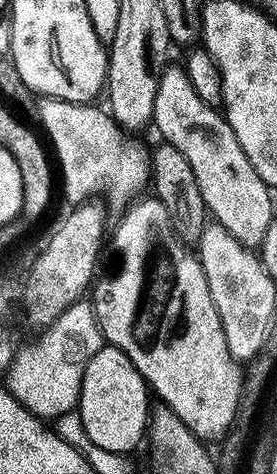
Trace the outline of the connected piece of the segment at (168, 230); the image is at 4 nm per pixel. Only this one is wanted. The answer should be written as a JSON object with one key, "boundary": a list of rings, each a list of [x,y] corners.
{"boundary":[[[139,197],[134,200],[122,212],[123,215],[119,219],[119,224],[115,227],[115,236],[110,236],[109,243],[115,246],[115,255],[119,260],[115,263],[115,268],[108,275],[100,274],[93,283],[93,302],[96,313],[96,320],[99,323],[100,333],[104,340],[110,346],[121,349],[129,357],[129,361],[133,361],[133,365],[141,374],[147,383],[148,388],[152,392],[155,391],[160,395],[162,402],[173,409],[173,413],[177,413],[177,417],[181,417],[181,421],[185,421],[185,425],[189,425],[189,429],[194,435],[199,436],[204,441],[218,440],[230,431],[234,421],[234,415],[237,413],[238,399],[242,397],[243,374],[241,370],[240,360],[234,359],[229,353],[229,345],[225,337],[225,329],[221,325],[221,317],[217,313],[217,305],[213,305],[213,297],[209,293],[209,281],[205,277],[205,269],[201,265],[198,254],[188,244],[184,243],[175,232],[175,226],[171,223],[169,213],[165,209],[165,205],[161,205],[161,201],[154,197],[143,199]]]}

